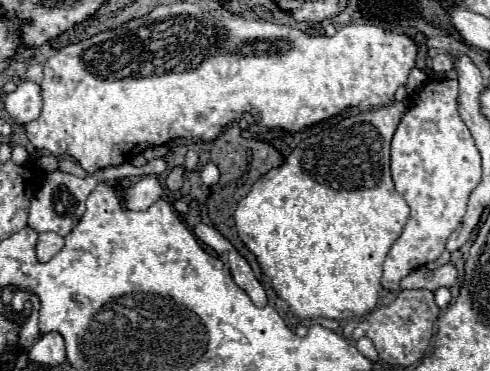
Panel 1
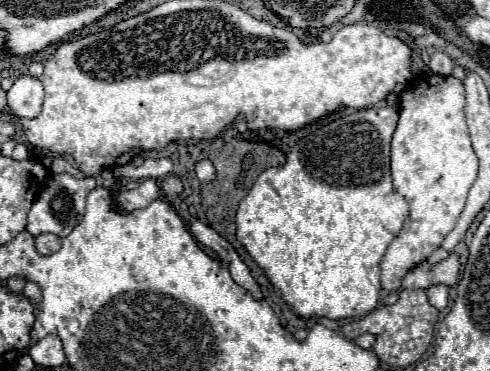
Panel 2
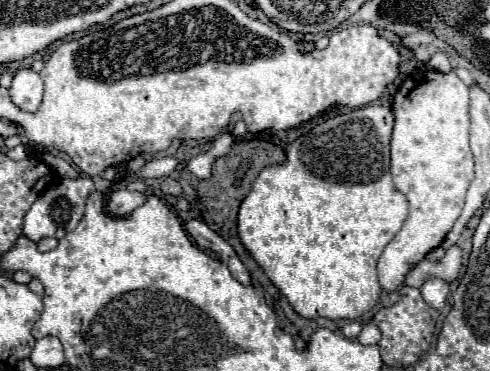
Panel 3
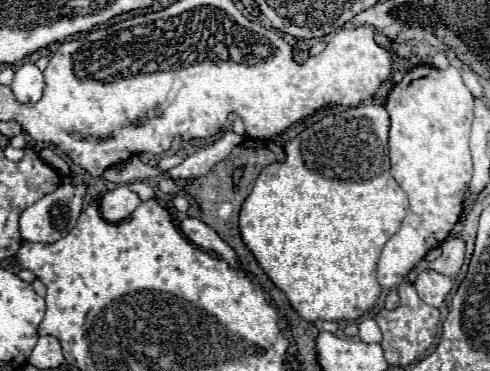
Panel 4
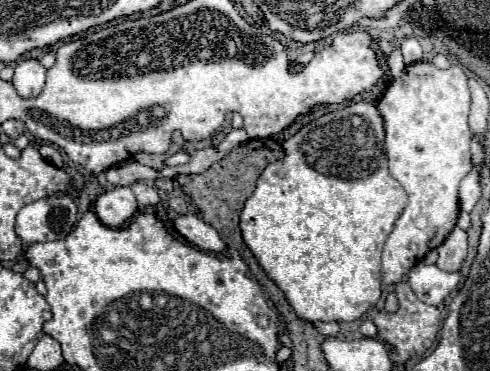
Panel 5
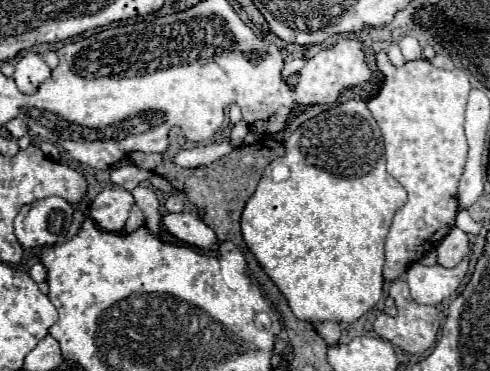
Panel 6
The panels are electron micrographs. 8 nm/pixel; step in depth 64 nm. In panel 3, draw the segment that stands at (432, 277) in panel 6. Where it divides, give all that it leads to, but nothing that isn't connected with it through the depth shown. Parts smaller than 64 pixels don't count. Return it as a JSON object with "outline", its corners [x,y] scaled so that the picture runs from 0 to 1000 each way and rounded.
{"outline":[[[873,749],[861,771],[861,798],[865,798],[869,819],[878,819],[890,836],[906,830],[914,787],[918,787],[918,771],[898,749]]]}

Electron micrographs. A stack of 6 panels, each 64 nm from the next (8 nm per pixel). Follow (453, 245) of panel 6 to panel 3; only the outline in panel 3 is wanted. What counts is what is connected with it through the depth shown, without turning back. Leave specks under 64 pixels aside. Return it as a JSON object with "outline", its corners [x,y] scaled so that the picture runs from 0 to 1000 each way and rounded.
{"outline":[[[922,663],[910,674],[910,690],[894,706],[878,706],[878,701],[861,701],[857,712],[849,712],[833,739],[824,765],[841,771],[841,776],[857,776],[865,765],[869,749],[898,749],[910,755],[914,765],[922,765],[943,722],[943,674],[935,663]]]}

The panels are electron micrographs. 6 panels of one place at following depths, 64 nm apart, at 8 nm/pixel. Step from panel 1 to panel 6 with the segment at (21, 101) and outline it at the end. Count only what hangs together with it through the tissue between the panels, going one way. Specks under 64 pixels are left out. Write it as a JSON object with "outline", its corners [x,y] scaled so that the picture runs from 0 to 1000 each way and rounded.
{"outline":[[[57,140],[53,151],[45,151],[33,173],[29,189],[29,221],[41,237],[41,248],[49,253],[65,253],[73,248],[73,237],[102,205],[102,183],[94,178],[90,156],[73,140]]]}

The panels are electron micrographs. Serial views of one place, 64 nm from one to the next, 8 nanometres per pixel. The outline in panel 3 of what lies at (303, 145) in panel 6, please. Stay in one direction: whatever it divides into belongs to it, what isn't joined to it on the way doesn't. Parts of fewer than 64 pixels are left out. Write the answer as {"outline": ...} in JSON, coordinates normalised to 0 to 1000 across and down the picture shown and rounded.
{"outline":[[[755,280],[747,291],[731,291],[718,296],[710,307],[686,313],[665,323],[661,334],[649,334],[645,345],[637,345],[633,361],[604,372],[588,404],[584,404],[584,437],[576,447],[547,447],[539,453],[510,523],[494,539],[490,566],[486,566],[486,636],[494,647],[494,658],[502,663],[502,674],[514,685],[514,695],[527,706],[527,717],[543,733],[543,744],[555,755],[555,765],[588,803],[588,814],[596,819],[596,830],[616,852],[616,857],[673,857],[673,863],[731,863],[739,857],[747,841],[755,841],[771,803],[776,803],[776,765],[771,765],[771,744],[767,744],[767,712],[776,685],[784,679],[788,658],[808,636],[808,625],[820,615],[829,582],[833,582],[833,539],[820,518],[808,512],[800,474],[796,474],[796,367],[800,367],[800,345],[804,345],[804,307],[796,291],[780,286],[780,280]]]}

